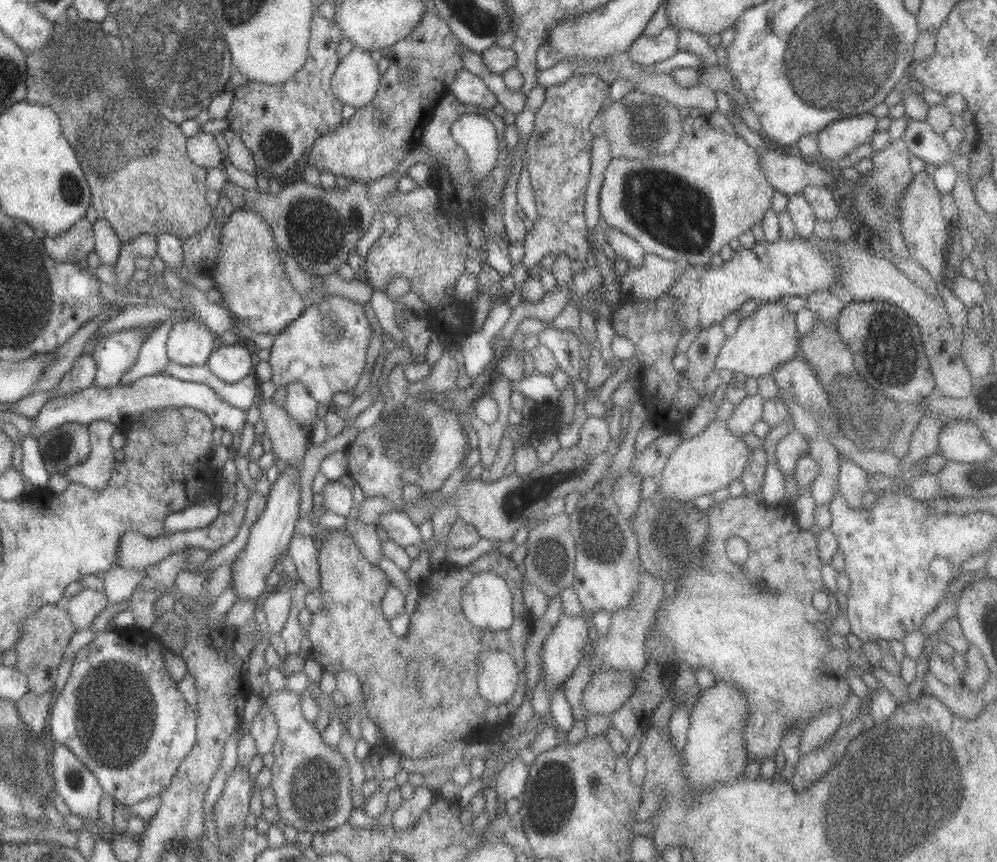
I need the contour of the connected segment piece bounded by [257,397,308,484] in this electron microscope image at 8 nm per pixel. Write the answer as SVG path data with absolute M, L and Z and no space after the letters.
M273 397L267 403L259 399L257 401L265 426L263 435L271 440L271 446L267 446L266 450L273 452L274 456L272 460L269 460L273 465L264 471L264 477L272 484L278 474L277 462L295 469L297 473L300 472L301 459L308 448L308 437L301 431L300 425L282 409L281 404Z

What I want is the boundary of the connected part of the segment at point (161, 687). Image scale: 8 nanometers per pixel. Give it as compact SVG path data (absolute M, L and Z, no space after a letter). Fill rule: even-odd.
M123 631L96 632L95 637L75 653L69 676L51 706L48 723L52 740L71 751L93 774L103 795L127 807L158 795L169 786L179 763L193 748L196 729L196 716L175 687L176 681L169 677L153 645L164 640L145 633L142 638Z

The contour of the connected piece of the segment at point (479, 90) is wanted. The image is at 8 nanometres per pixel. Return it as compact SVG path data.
M463 68L447 87L447 92L461 104L481 107L487 112L490 112L491 108L497 104L495 95L484 87L483 81Z

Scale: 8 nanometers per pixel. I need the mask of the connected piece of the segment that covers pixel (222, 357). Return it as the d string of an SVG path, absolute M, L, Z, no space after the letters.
M244 342L234 345L221 345L206 360L209 372L225 384L233 384L251 372L249 346Z

